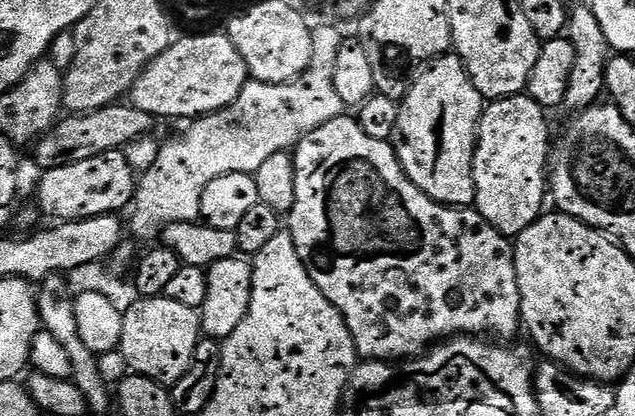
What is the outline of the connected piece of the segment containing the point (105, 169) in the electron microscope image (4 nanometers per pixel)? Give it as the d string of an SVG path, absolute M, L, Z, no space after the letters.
M122 150L104 152L100 156L92 156L92 160L80 160L76 164L64 164L60 168L52 168L41 175L38 182L37 209L47 214L50 220L75 222L81 218L95 218L101 214L118 214L134 201L136 187L136 171L128 164Z

